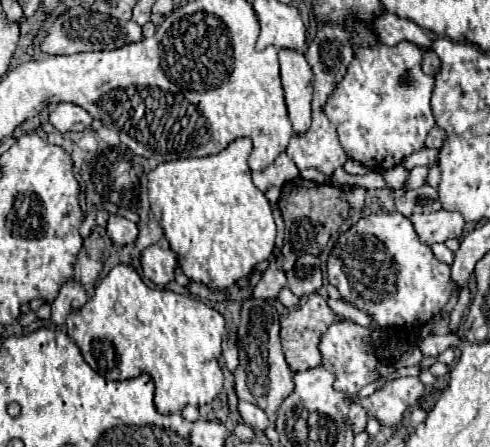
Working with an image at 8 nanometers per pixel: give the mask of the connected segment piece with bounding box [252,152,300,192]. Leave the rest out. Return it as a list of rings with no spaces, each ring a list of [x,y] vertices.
[[[282,152],[270,166],[266,166],[262,172],[252,174],[252,180],[256,184],[256,188],[260,188],[262,192],[270,186],[282,186],[294,178],[300,176],[300,170],[296,168],[294,160],[290,160],[290,156],[286,152]]]

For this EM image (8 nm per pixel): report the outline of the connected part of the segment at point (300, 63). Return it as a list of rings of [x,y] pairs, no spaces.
[[[280,50],[280,74],[286,92],[286,106],[296,136],[308,132],[312,122],[312,70],[296,50]]]

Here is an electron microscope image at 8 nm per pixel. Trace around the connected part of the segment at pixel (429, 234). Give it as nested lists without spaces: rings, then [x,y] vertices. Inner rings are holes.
[[[444,208],[430,214],[416,214],[410,220],[422,244],[428,246],[434,242],[446,242],[448,238],[460,238],[466,224],[460,212],[450,212]]]

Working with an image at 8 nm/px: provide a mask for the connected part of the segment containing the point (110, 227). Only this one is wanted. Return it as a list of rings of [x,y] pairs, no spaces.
[[[110,214],[106,230],[116,246],[126,246],[126,244],[134,242],[138,236],[138,226],[134,222],[126,220],[124,216],[118,216],[118,214]]]

